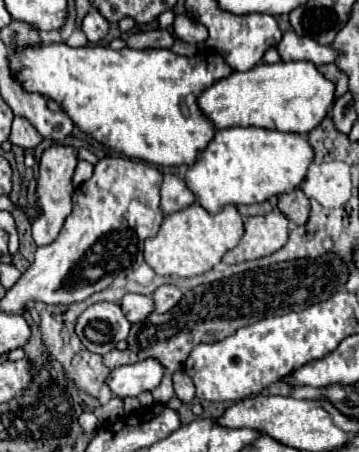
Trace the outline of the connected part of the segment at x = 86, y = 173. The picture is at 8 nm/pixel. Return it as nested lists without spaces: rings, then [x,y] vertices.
[[[82,160],[82,162],[76,166],[76,172],[74,172],[74,184],[80,186],[80,184],[86,182],[88,178],[92,178],[92,174],[94,174],[94,164]]]

